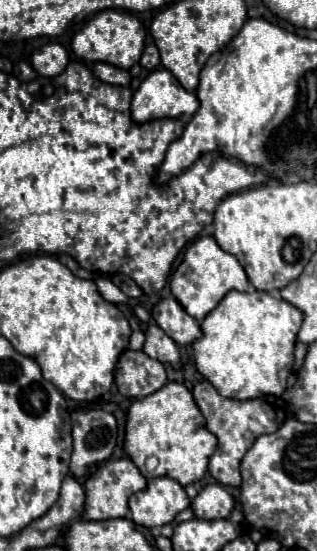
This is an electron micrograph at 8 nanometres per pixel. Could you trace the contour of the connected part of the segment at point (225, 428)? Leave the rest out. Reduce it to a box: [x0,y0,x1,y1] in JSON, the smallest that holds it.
[193,380,285,488]

